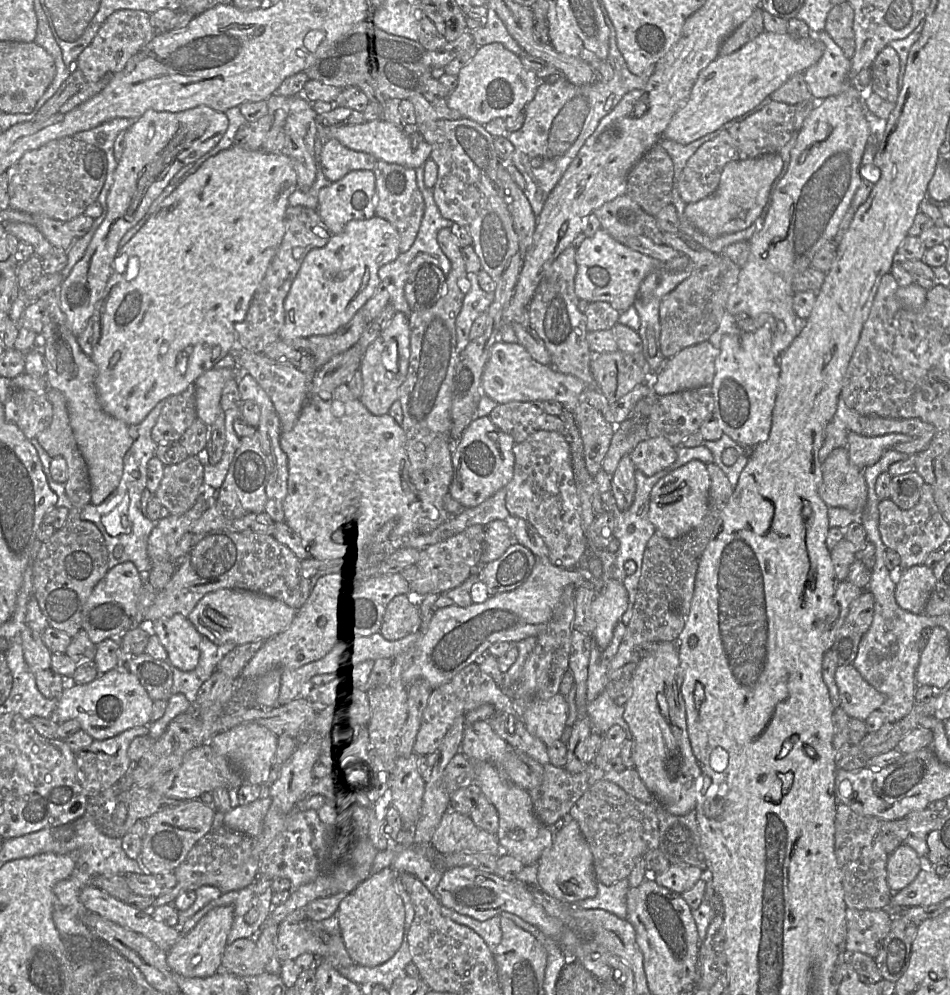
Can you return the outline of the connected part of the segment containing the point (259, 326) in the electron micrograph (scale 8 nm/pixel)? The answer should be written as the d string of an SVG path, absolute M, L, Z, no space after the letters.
M288 206L285 229L282 243L254 293L246 317L237 326L237 345L254 353L262 353L268 344L280 339L285 319L284 301L305 257L312 249L324 247L332 236L317 210L302 206Z

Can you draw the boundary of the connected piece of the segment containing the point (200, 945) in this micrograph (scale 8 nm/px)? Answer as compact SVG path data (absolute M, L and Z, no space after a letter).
M220 906L210 910L190 932L182 935L170 948L167 954L167 965L170 970L184 977L199 978L209 977L220 971L233 919L233 906Z

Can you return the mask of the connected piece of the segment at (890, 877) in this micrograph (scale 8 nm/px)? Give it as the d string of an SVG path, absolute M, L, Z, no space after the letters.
M902 844L888 857L887 882L892 892L907 887L921 871L921 858L916 851Z

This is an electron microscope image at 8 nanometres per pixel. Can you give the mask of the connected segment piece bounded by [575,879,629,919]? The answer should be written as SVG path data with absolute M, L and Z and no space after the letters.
M623 879L610 886L597 881L597 889L596 896L583 899L575 905L585 909L603 909L621 919L626 919L626 894L629 889L628 880Z

